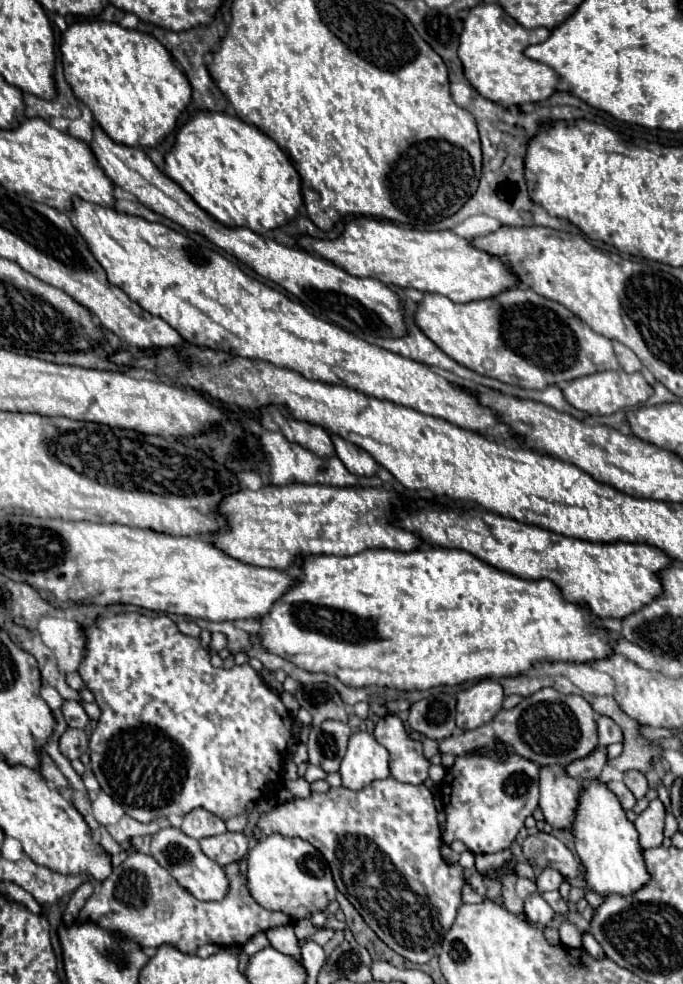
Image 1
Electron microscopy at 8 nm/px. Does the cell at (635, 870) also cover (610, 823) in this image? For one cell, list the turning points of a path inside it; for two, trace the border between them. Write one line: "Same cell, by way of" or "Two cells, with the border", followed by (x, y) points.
Same cell, by way of (620, 846)

